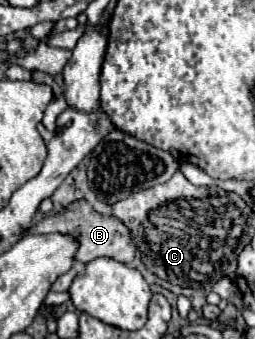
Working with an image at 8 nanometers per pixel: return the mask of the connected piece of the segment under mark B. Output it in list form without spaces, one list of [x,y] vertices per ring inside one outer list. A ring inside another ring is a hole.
[[[75,200],[71,202],[61,214],[49,214],[43,222],[37,222],[29,234],[51,234],[51,232],[63,232],[63,234],[75,234],[79,236],[79,250],[75,260],[87,264],[89,260],[95,260],[99,256],[111,256],[123,264],[131,262],[139,248],[133,244],[133,238],[129,234],[129,228],[111,214],[101,214],[93,210],[93,206],[87,200]]]

